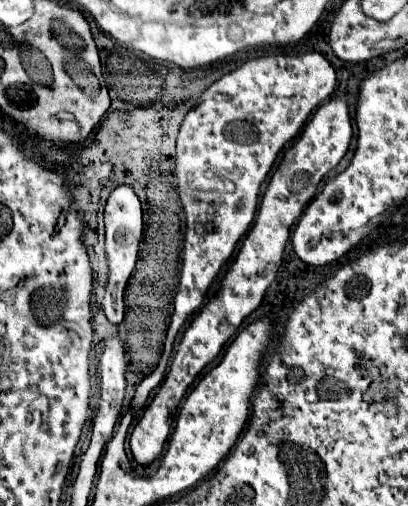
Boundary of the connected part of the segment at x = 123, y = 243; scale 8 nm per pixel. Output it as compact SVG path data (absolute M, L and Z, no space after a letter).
M117 186L111 192L105 206L105 232L107 232L105 252L107 252L107 262L109 262L109 284L105 288L105 296L101 304L103 304L103 312L107 320L117 326L123 322L123 316L125 316L123 296L125 296L127 282L135 270L139 244L143 238L143 208L137 194L129 186Z

